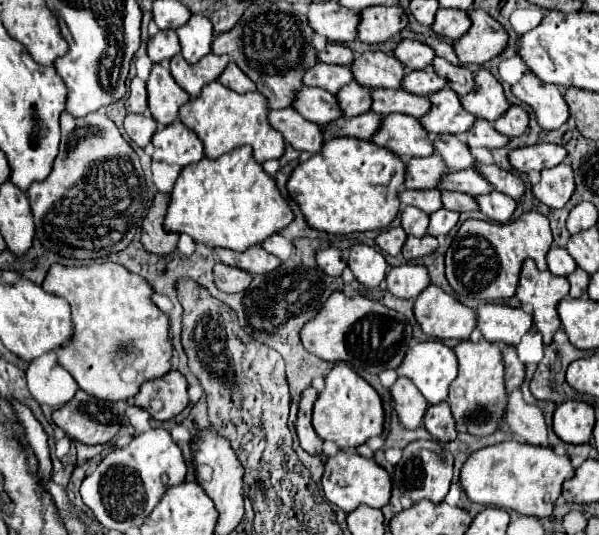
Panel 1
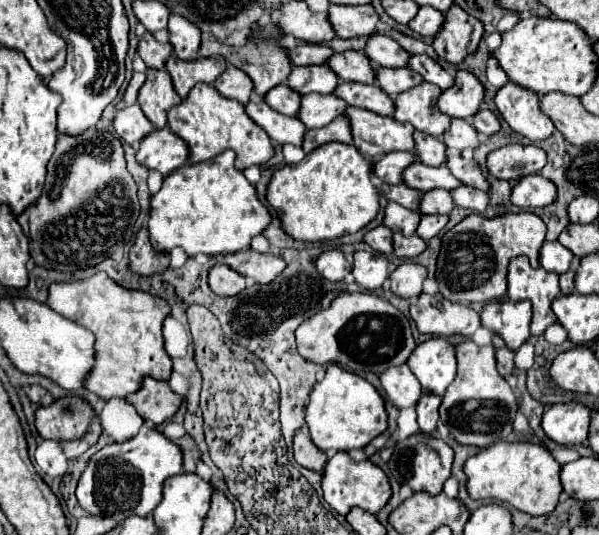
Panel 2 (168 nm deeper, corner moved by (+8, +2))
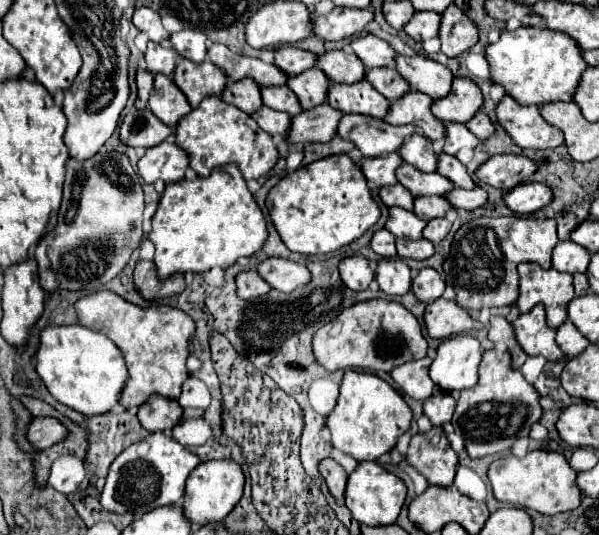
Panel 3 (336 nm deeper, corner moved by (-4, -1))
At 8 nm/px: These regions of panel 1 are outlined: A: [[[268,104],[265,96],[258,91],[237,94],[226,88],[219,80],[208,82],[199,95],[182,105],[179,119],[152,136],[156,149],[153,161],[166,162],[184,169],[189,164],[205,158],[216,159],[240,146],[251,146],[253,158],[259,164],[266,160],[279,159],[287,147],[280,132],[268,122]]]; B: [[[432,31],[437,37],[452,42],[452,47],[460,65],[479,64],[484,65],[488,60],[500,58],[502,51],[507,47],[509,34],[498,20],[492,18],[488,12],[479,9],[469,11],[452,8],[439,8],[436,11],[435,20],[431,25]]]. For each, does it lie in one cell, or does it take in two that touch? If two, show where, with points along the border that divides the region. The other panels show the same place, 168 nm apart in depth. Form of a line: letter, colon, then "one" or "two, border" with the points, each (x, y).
A: two, border (179, 118), (199, 139), (205, 156)
B: two, border (467, 11), (470, 22), (469, 27), (452, 42)

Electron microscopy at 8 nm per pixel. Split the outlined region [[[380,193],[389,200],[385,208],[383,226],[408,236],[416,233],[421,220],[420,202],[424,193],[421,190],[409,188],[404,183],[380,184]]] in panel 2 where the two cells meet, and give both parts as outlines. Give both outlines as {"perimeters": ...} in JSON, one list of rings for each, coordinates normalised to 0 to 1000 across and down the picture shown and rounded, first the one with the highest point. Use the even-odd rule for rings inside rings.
{"perimeters":[[[[639,342],[634,344],[634,361],[639,363],[646,374],[674,385],[674,391],[684,391],[701,398],[701,378],[708,366],[703,355],[683,351],[683,348],[674,342],[664,346]]],[[[649,376],[643,389],[639,422],[648,422],[656,434],[688,441],[698,428],[703,402],[684,391],[674,391],[674,385],[661,378]]]]}

